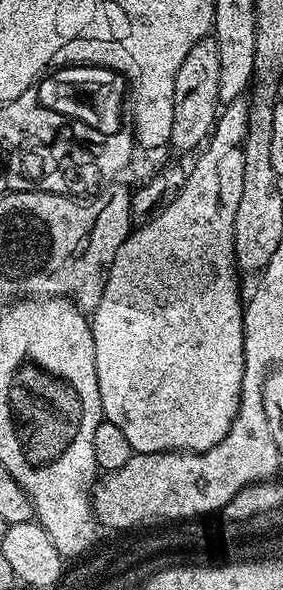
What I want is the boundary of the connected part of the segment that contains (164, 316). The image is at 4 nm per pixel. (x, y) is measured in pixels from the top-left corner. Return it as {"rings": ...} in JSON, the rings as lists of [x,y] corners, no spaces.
{"rings":[[[245,100],[233,101],[219,112],[214,122],[212,136],[208,144],[197,154],[198,162],[188,169],[188,176],[180,195],[152,219],[152,223],[137,226],[127,236],[126,242],[119,247],[110,264],[110,273],[104,283],[104,295],[100,295],[100,303],[92,311],[90,330],[94,336],[96,351],[96,379],[100,387],[102,400],[102,416],[105,420],[116,423],[124,431],[128,443],[135,453],[168,453],[185,451],[187,453],[203,453],[206,449],[216,447],[236,420],[236,411],[240,403],[240,391],[244,379],[244,293],[238,290],[240,270],[234,264],[234,216],[236,207],[240,207],[240,194],[244,192],[244,151],[242,144],[248,131],[249,104]]]}

